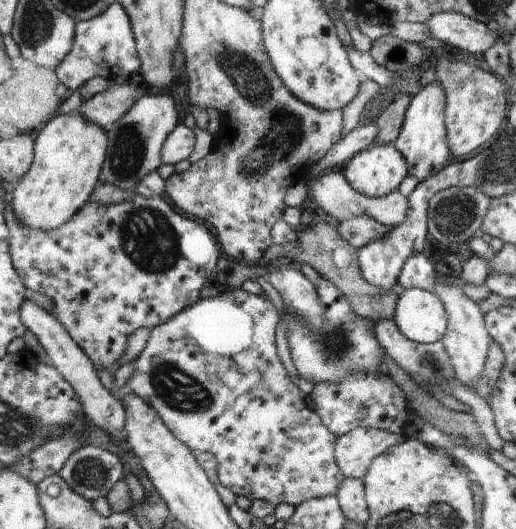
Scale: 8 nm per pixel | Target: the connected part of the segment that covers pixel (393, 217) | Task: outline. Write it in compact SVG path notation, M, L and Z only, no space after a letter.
M342 170L326 171L315 178L311 175L305 183L308 187L310 198L314 198L314 201L316 201L328 215L336 217L338 221L343 222L356 216L366 216L379 221L382 225L395 228L397 225L402 224L408 215L407 197L404 197L399 190L394 190L388 195L379 198L371 198L352 189L350 183L346 181Z

